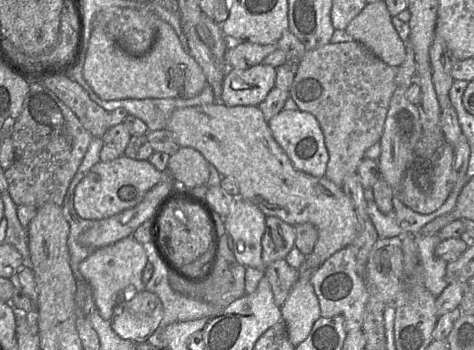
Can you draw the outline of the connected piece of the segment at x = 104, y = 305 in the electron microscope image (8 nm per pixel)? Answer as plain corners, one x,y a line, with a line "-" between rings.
128,236
111,245
96,249
79,266
83,279
93,291
93,297
101,317
111,321
116,314
116,307
127,292
145,289
142,273
148,262
147,247
133,236

